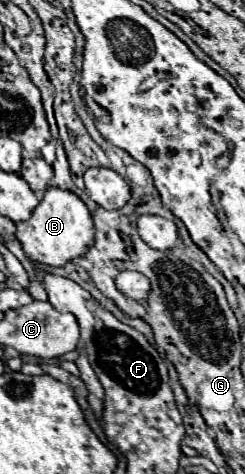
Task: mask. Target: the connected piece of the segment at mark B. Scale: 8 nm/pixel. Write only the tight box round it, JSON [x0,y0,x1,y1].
[16,187,94,267]

